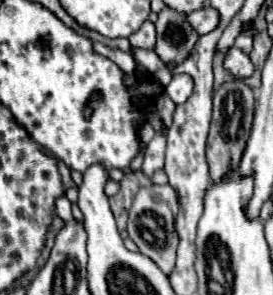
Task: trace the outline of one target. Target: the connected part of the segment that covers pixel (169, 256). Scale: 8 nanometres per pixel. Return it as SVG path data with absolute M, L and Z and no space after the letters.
M169 184L157 186L143 186L133 200L133 206L129 210L129 222L127 222L127 232L129 238L139 246L139 252L151 258L167 276L175 268L175 252L179 246L179 236L175 232L175 216L179 212L177 204L177 194Z

